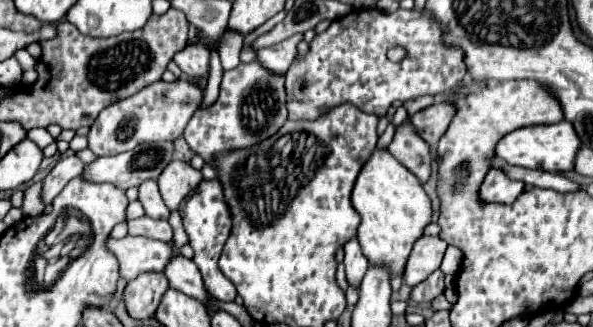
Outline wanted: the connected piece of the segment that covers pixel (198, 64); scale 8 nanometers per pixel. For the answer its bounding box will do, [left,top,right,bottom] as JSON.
[175,43,211,81]

